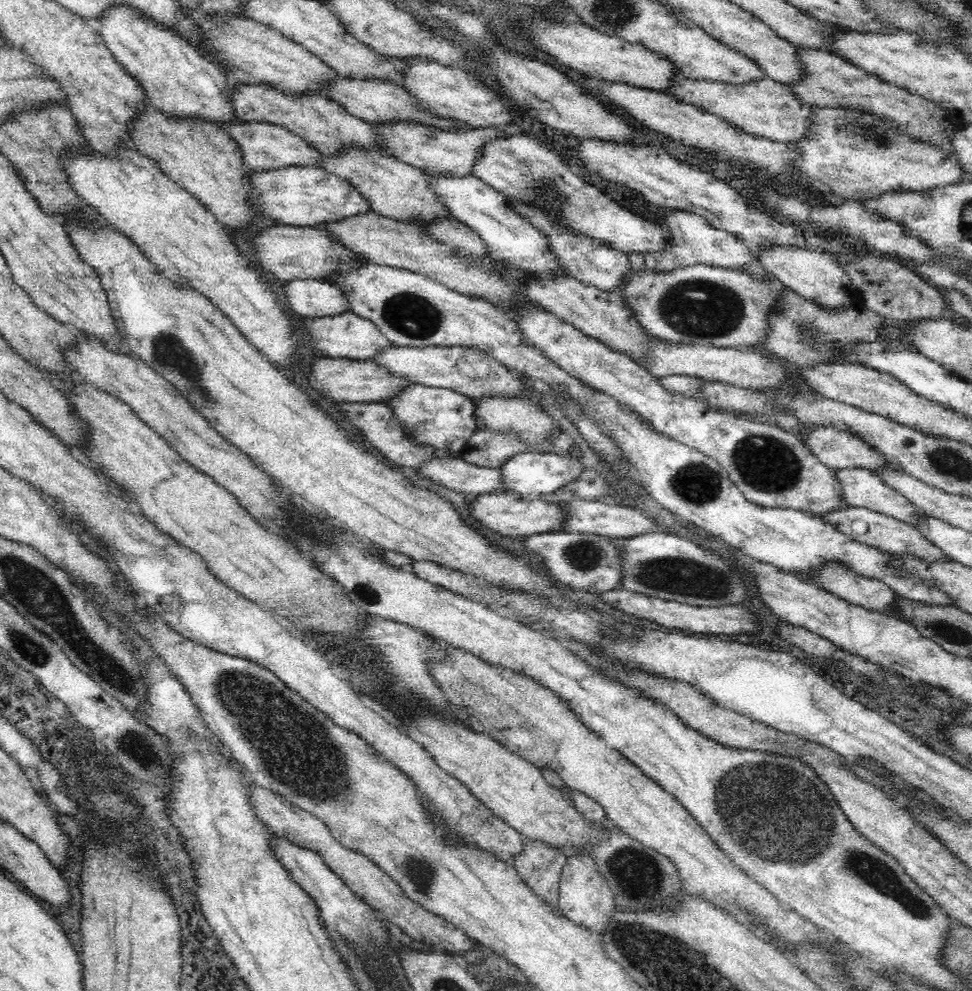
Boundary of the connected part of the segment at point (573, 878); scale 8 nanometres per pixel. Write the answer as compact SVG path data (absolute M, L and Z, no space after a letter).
M596 845L578 846L576 852L568 856L559 882L558 907L570 920L583 924L592 932L600 935L606 926L606 920L610 920L610 912L614 910L616 904L615 891L608 886L608 881L593 858L593 850Z

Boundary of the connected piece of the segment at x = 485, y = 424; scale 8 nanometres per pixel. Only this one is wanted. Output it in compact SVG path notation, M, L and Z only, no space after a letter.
M484 397L474 401L480 429L488 428L492 432L509 430L528 444L544 442L556 430L553 418L528 399Z

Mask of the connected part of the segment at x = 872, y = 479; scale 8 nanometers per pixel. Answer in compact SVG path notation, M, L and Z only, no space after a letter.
M845 468L837 469L838 482L842 485L842 493L844 493L844 500L846 503L850 503L852 507L856 508L868 508L875 512L880 512L886 516L890 516L896 520L900 520L906 524L910 524L913 527L920 526L922 520L926 520L928 515L918 509L914 503L910 502L908 498L904 497L899 491L896 491L886 485L886 482L882 481L875 472L863 469L863 468Z

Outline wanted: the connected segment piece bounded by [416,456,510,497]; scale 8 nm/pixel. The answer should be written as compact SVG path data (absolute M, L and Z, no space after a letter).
M460 456L426 461L416 471L434 483L470 497L492 492L510 492L502 481L501 469L476 466Z

